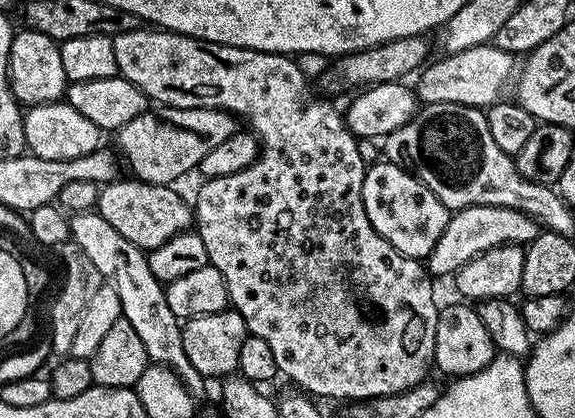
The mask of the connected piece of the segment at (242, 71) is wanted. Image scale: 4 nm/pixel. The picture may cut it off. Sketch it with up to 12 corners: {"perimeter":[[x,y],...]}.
{"perimeter":[[160,28],[117,73],[250,122],[195,229],[278,375],[382,398],[434,365],[428,269],[288,54]]}

